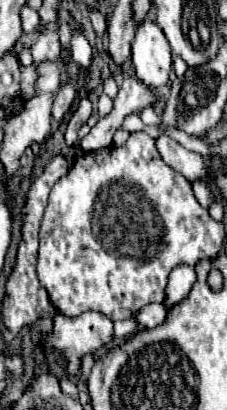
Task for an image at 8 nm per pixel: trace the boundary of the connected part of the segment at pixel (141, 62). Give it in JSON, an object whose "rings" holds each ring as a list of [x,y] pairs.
{"rings":[[[144,20],[132,42],[132,64],[136,68],[136,78],[150,88],[160,88],[168,84],[168,74],[172,70],[170,44],[162,32],[162,28]]]}

